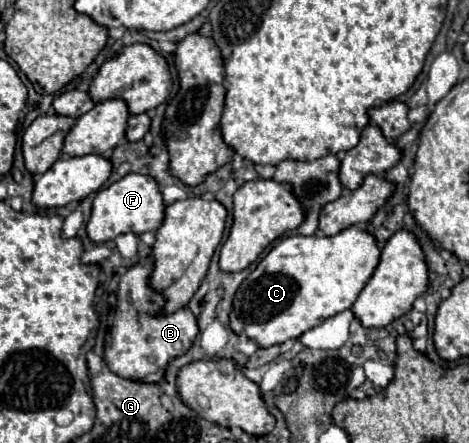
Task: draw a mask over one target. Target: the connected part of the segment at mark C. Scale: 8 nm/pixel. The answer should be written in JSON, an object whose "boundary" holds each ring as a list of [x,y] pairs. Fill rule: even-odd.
{"boundary":[[[348,227],[332,237],[326,235],[284,237],[240,285],[234,299],[234,311],[230,313],[232,331],[238,335],[242,333],[248,335],[248,339],[258,341],[260,347],[272,347],[288,339],[300,337],[304,331],[320,325],[320,321],[326,321],[328,317],[334,317],[336,313],[342,313],[344,309],[350,309],[354,305],[360,291],[376,271],[380,263],[380,253],[382,251],[376,239],[368,231],[358,227]]]}

